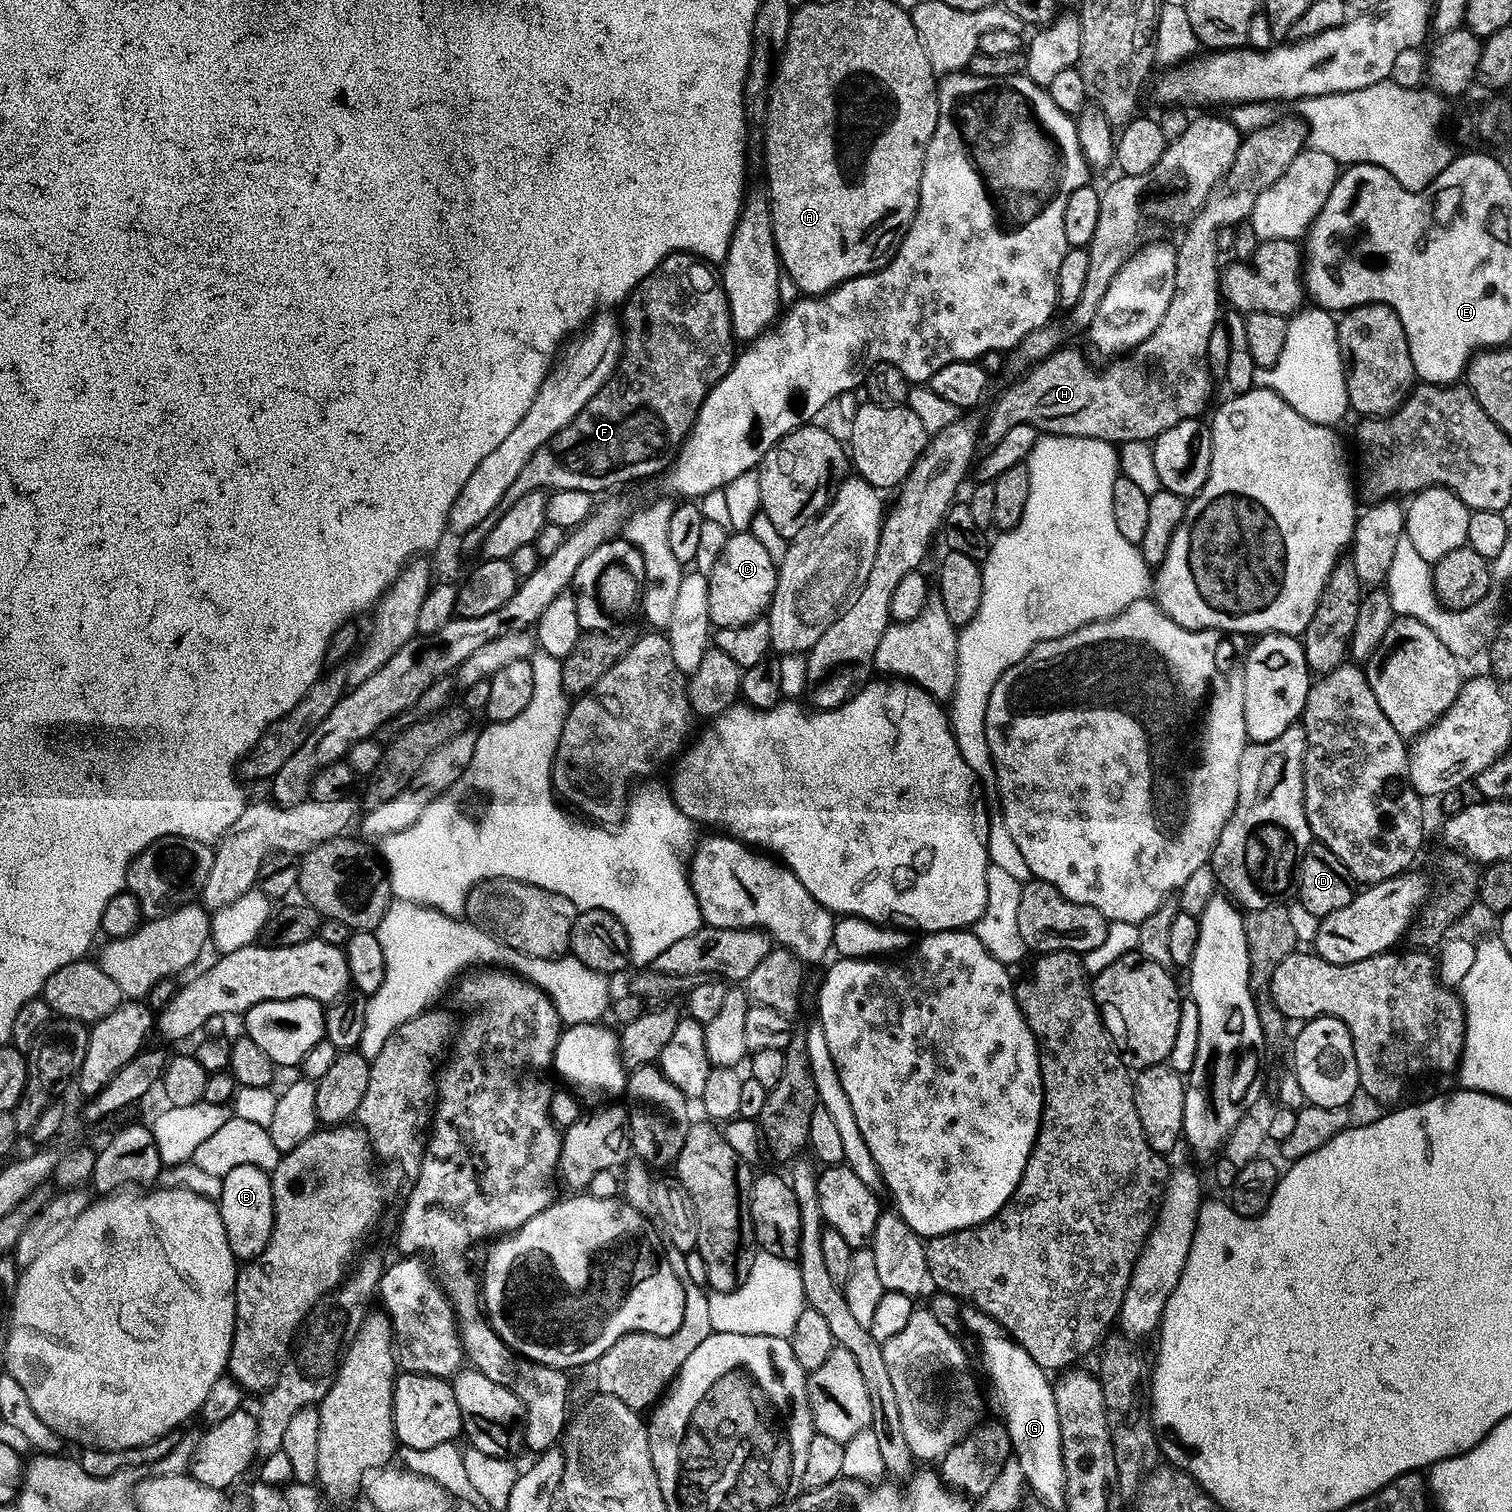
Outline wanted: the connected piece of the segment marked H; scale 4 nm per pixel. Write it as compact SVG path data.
M1284 116L1275 120L1263 128L1251 129L1241 139L1234 166L1230 166L1206 202L1202 202L1198 214L1183 229L1184 237L1175 245L1174 298L1170 298L1170 306L1154 334L1132 351L1105 363L1108 365L1101 372L1091 372L1084 365L1083 354L1067 346L1039 361L1029 376L1010 385L993 402L988 420L986 416L982 424L985 445L997 444L1002 434L1019 424L1035 428L1040 434L1098 438L1117 446L1135 440L1151 442L1162 430L1201 415L1212 396L1214 380L1214 373L1208 368L1208 343L1222 312L1218 234L1221 228L1236 228L1245 223L1258 194L1278 182L1286 166L1306 147L1308 126L1303 119Z

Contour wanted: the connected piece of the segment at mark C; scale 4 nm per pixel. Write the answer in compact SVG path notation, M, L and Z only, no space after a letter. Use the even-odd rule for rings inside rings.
M748 530L731 533L718 558L714 570L707 572L708 613L716 628L742 626L751 620L761 619L767 613L775 593L777 561L772 560L765 546Z

